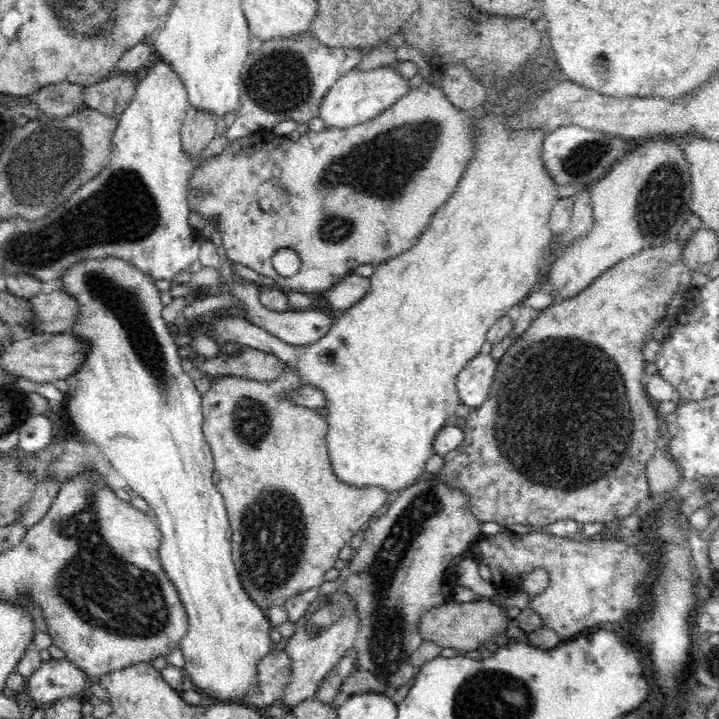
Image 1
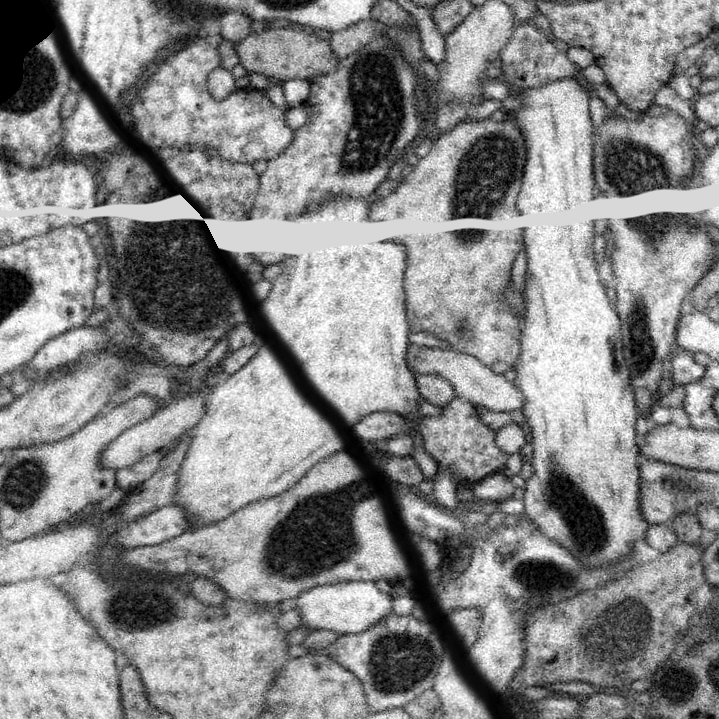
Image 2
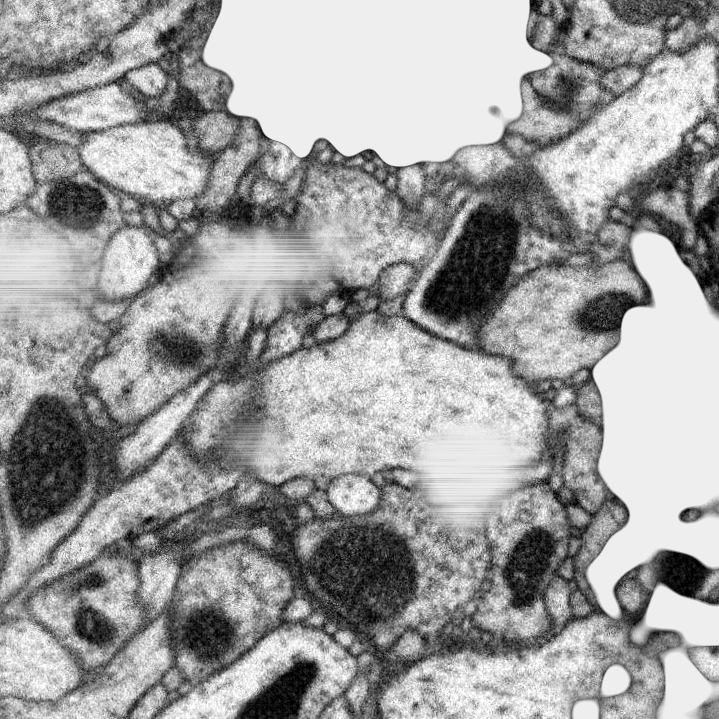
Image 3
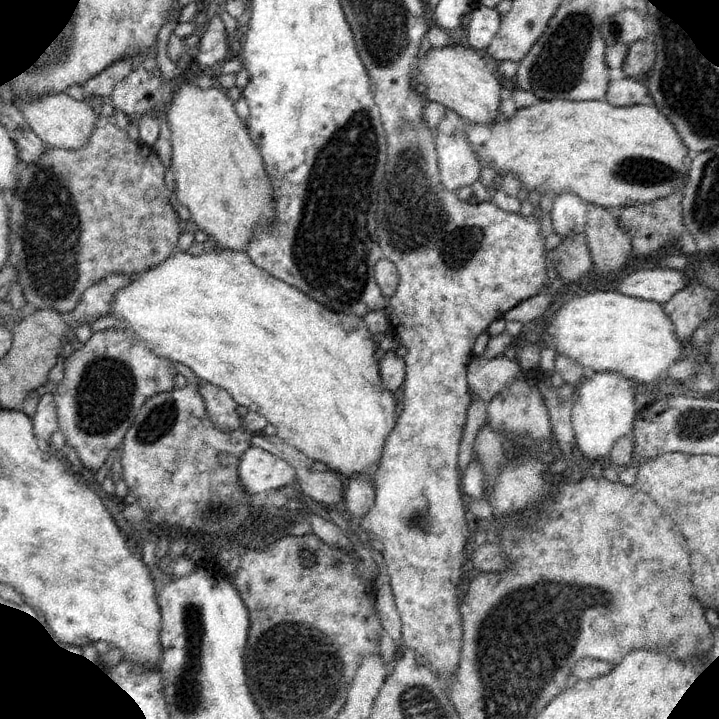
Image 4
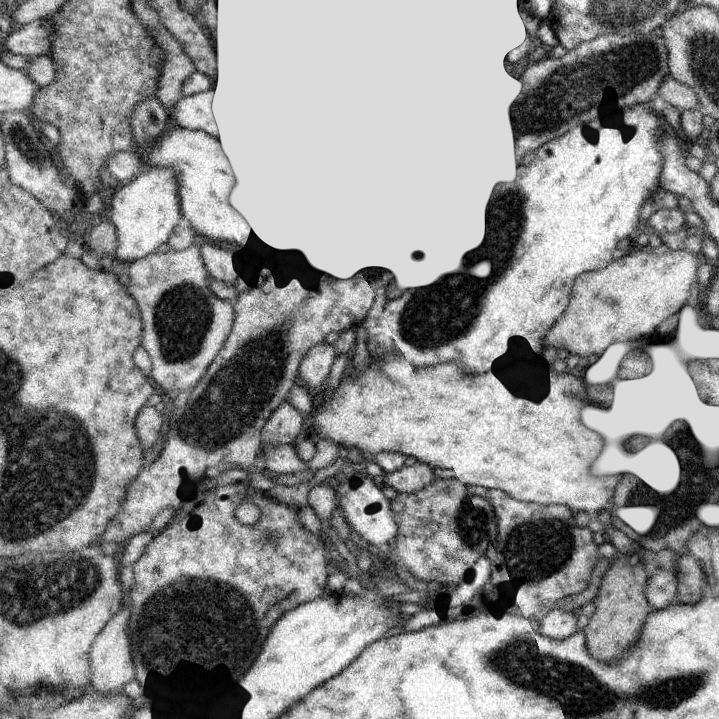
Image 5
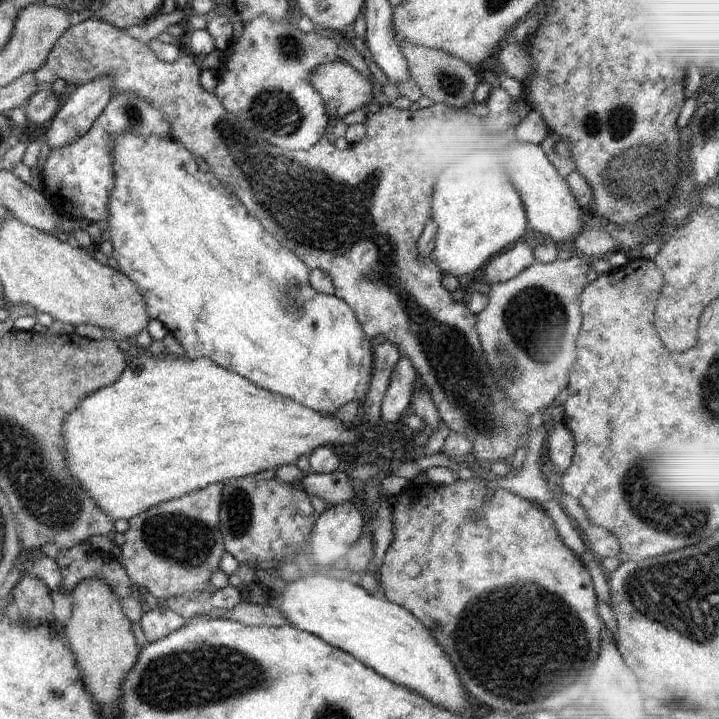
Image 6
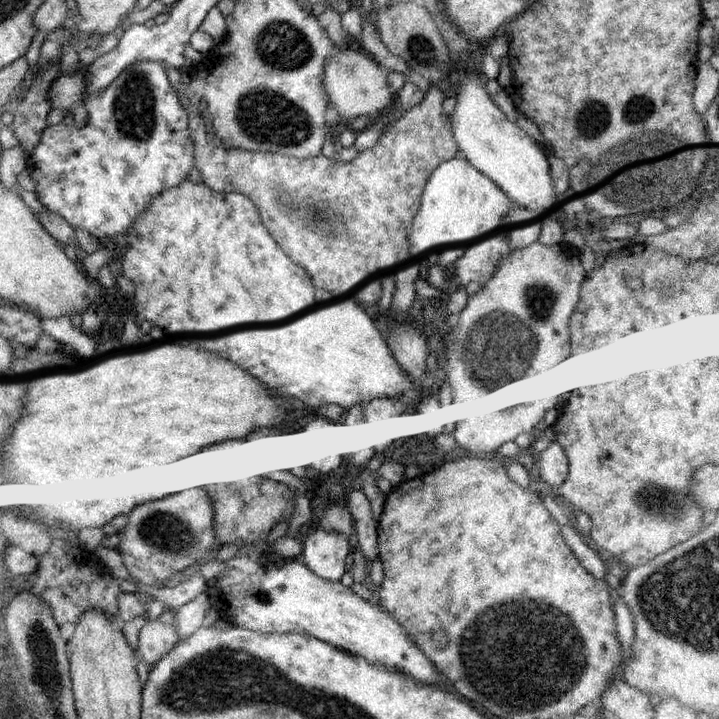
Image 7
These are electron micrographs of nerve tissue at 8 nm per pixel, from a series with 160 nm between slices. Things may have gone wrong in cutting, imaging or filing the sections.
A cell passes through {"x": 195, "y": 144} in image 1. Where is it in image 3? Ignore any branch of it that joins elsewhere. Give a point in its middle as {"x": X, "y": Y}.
{"x": 215, "y": 131}

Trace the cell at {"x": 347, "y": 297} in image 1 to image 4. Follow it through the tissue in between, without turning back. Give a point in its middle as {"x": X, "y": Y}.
{"x": 487, "y": 379}

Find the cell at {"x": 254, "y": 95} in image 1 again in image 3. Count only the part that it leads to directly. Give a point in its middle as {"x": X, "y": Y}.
{"x": 85, "y": 212}

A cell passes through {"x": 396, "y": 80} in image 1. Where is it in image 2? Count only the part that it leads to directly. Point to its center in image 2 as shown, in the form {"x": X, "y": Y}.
{"x": 350, "y": 607}

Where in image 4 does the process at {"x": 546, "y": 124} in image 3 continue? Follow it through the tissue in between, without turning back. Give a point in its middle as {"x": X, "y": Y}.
{"x": 455, "y": 78}

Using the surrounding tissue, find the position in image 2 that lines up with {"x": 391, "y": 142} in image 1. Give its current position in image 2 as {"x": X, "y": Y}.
{"x": 299, "y": 564}

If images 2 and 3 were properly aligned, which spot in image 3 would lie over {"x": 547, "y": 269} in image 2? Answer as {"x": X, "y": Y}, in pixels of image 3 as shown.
{"x": 532, "y": 226}

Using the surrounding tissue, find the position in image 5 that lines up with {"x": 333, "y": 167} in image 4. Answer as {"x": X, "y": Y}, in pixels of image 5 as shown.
{"x": 507, "y": 237}

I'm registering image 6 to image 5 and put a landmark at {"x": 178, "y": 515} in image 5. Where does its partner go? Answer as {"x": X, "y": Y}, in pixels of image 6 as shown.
{"x": 537, "y": 522}

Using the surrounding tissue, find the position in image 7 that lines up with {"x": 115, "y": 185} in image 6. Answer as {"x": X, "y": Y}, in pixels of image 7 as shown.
{"x": 116, "y": 187}

